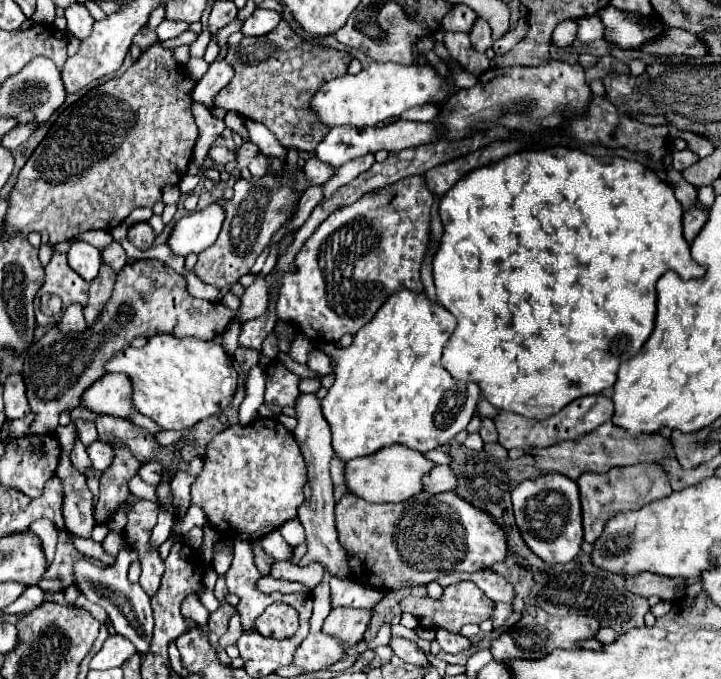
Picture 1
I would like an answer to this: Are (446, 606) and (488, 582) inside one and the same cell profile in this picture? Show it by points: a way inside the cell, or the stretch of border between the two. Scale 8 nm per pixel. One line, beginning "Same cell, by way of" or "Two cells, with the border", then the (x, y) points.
Two cells, with the border (444, 589), (449, 585), (461, 583), (461, 581), (472, 581), (494, 602)

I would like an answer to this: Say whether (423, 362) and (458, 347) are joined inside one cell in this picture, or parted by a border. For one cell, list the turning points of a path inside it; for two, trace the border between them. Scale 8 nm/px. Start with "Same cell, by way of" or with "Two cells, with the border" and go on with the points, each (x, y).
Two cells, with the border (436, 300), (457, 318), (455, 332), (451, 335), (449, 341), (445, 343), (442, 352), (442, 364), (455, 379), (476, 383), (480, 387), (481, 397)

